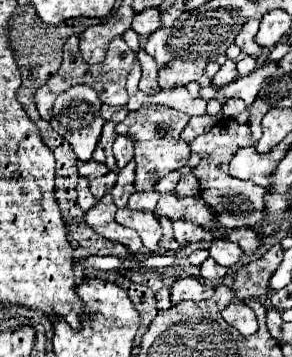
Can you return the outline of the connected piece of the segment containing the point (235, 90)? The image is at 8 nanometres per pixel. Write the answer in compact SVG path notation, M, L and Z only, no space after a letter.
M270 63L270 65L264 65L264 67L256 69L256 71L252 71L252 73L246 75L246 77L238 77L238 79L232 81L230 85L222 85L222 87L218 87L218 89L220 89L222 97L226 97L226 99L230 99L230 97L242 99L242 101L246 103L246 107L250 107L250 105L254 103L258 91L260 91L262 81L264 81L266 77L270 77L274 71L276 71L276 63Z

